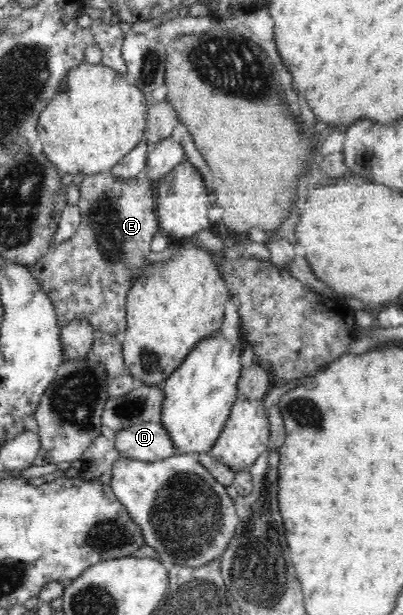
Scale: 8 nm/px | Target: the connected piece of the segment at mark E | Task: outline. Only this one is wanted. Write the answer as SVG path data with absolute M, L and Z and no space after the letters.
M110 170L88 175L80 183L78 208L82 217L76 233L66 241L54 243L44 258L29 267L32 277L51 299L60 327L76 318L88 318L94 328L95 338L108 332L116 334L118 340L123 341L127 327L128 290L134 279L142 273L142 269L152 264L148 260L152 252L152 239L162 230L157 219L156 185L157 181L150 177L117 179Z

